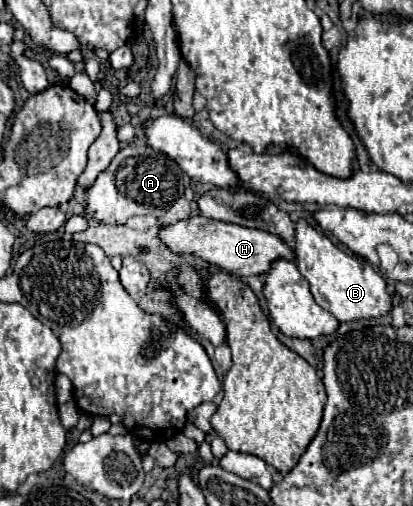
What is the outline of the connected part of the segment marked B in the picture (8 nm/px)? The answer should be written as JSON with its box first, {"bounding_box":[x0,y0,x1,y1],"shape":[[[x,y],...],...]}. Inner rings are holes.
{"bounding_box":[294,219,392,323],"shape":[[[298,219],[294,227],[296,265],[298,271],[310,281],[312,295],[320,307],[330,311],[342,323],[356,319],[374,319],[386,315],[392,309],[384,277],[378,271],[374,271],[374,267],[368,265],[366,259],[338,249],[322,231],[312,227],[306,219]]]}

